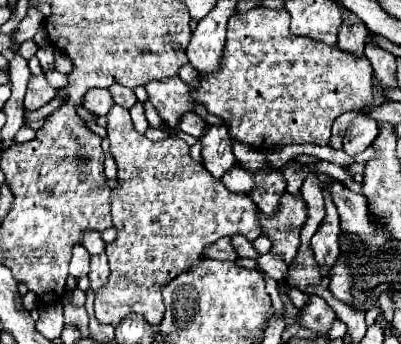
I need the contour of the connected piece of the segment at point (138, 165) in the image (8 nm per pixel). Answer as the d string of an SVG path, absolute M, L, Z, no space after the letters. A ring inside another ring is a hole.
M113 106L107 114L107 138L111 142L111 154L119 168L119 188L111 194L111 216L117 228L117 240L107 246L111 276L107 288L95 296L95 316L101 324L117 326L127 314L137 312L145 316L149 324L159 324L163 318L161 286L173 280L179 272L185 272L193 262L203 260L203 248L223 236L243 234L247 240L259 236L259 222L255 220L255 202L247 194L229 192L221 180L211 176L207 168L189 156L189 144L179 136L167 136L165 140L151 142L133 128L127 108Z

